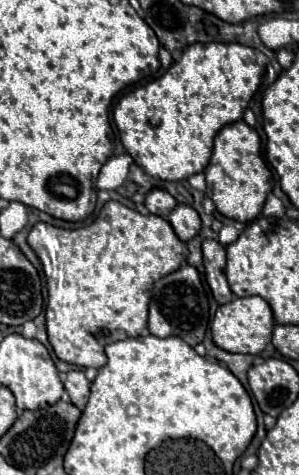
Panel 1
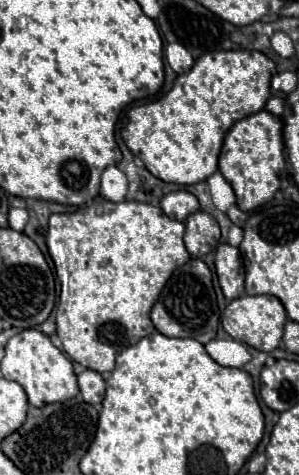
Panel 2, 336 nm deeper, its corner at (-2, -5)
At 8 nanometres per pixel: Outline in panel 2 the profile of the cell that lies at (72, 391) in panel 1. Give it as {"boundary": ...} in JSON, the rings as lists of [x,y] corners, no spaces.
{"boundary":[[[85,370],[77,376],[77,382],[83,400],[91,406],[99,406],[105,396],[105,380],[101,378],[101,374],[95,370]]]}

